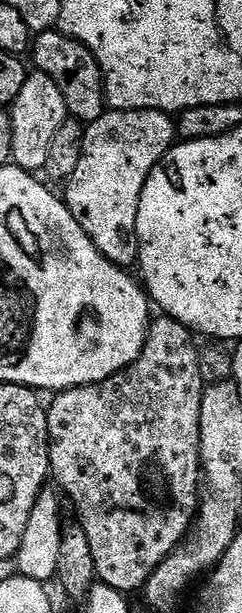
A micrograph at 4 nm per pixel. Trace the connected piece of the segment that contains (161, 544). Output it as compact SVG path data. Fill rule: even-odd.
M160 315L158 318L152 319L151 328L147 332L147 341L141 350L141 354L135 359L134 364L131 364L125 370L121 370L117 374L113 374L108 380L102 380L100 384L86 384L80 388L65 388L58 393L53 408L47 412L47 438L51 445L51 476L54 483L61 489L62 495L75 503L75 512L79 515L77 524L83 528L86 538L89 540L89 547L93 554L93 566L95 567L95 575L98 583L107 584L113 590L124 594L132 594L131 592L138 593L147 585L147 579L153 574L153 570L157 570L157 566L161 566L161 562L166 558L169 553L174 552L184 540L187 539L194 523L201 503L201 481L204 479L203 475L203 455L199 447L201 446L201 398L203 397L204 382L201 378L201 366L199 365L199 348L196 345L191 345L193 333L191 329L186 328L181 322L172 320L170 316Z

